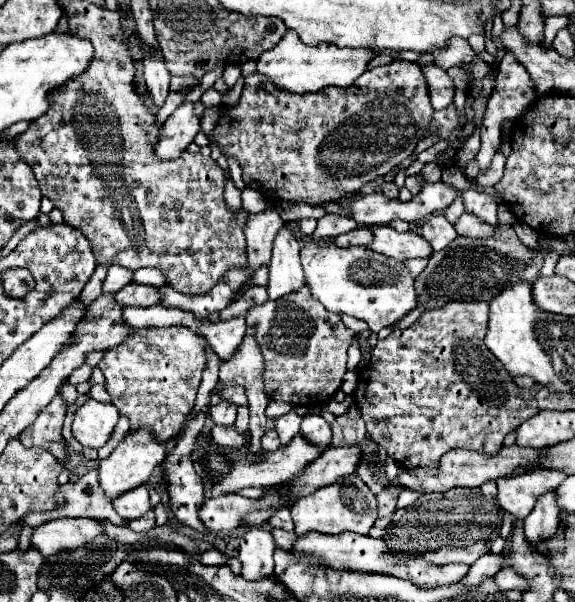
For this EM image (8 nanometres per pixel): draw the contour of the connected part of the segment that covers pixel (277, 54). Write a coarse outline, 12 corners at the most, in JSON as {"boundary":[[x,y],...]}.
{"boundary":[[295,32],[257,72],[295,94],[351,86],[375,52],[307,46]]}

